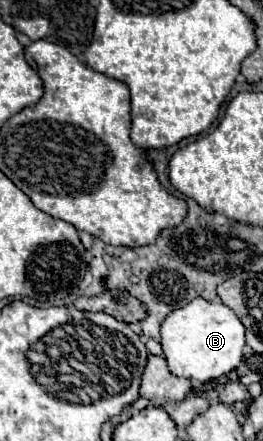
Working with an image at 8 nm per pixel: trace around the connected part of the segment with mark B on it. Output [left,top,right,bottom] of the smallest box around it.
[161,298,245,382]

